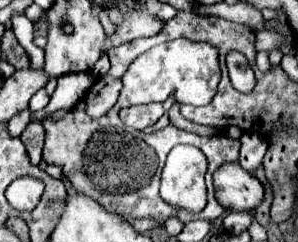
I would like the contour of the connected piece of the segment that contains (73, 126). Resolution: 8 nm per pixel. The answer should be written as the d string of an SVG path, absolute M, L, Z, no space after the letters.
M73 107L61 119L53 119L53 115L47 115L39 123L45 129L45 143L43 143L41 159L47 165L59 165L63 169L65 181L77 193L87 195L89 199L95 199L107 211L113 211L123 217L131 215L137 219L151 217L159 225L163 225L169 217L179 217L183 223L189 223L193 219L211 221L225 213L225 209L215 199L211 181L207 181L207 207L201 213L193 215L187 211L175 211L159 197L159 177L165 165L167 153L171 151L171 147L179 143L191 143L199 147L209 161L207 175L213 175L213 171L221 167L223 163L237 161L239 145L241 145L237 139L199 137L195 133L173 129L173 127L155 131L151 135L143 135L123 125L123 121L117 117L117 109L111 109L107 115L99 119L91 119L85 111Z

